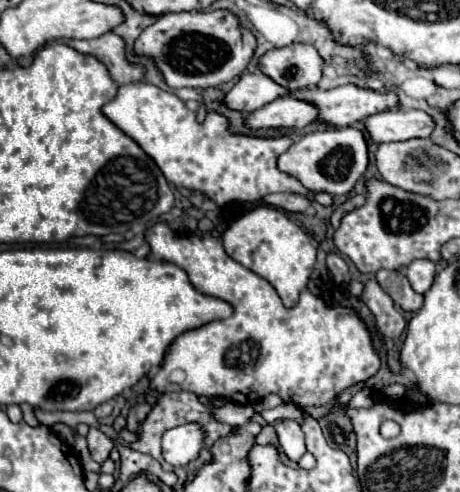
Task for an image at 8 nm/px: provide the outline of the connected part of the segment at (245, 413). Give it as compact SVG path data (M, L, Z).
M226 403L226 405L218 407L218 409L212 409L212 415L218 421L228 423L228 425L236 425L236 427L246 425L252 419L254 413L256 411L250 405L240 405L240 403Z

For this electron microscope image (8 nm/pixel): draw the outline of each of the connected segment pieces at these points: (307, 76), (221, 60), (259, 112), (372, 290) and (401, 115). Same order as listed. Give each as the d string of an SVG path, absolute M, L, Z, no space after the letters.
M306 43L270 49L258 61L258 69L288 91L314 87L322 77L322 67L322 57L312 45Z
M188 11L160 15L146 27L134 43L134 53L150 57L168 87L218 87L242 75L256 49L254 35L240 25L238 17L228 11Z
M278 97L276 101L256 109L244 119L244 125L252 131L258 129L302 129L316 121L318 109L306 101L292 97Z
M368 279L364 283L364 293L360 299L373 314L376 331L384 339L398 339L406 327L406 321L391 297L380 289L376 279Z
M392 109L386 113L376 113L372 117L366 117L364 125L376 143L408 141L414 137L426 139L434 129L434 121L430 119L430 115L418 109Z

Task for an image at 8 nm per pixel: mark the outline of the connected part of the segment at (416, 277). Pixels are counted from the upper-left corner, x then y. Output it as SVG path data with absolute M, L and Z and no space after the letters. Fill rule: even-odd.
M418 259L418 261L410 263L410 267L406 271L406 277L416 293L426 293L432 287L434 275L436 275L434 263L428 259Z

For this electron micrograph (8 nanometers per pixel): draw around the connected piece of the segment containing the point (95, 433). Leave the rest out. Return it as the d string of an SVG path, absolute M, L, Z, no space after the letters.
M90 429L90 433L86 435L86 441L88 441L88 449L90 449L90 455L94 461L98 463L104 463L114 447L112 439L108 439L100 429Z

